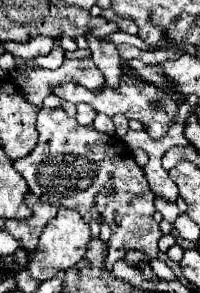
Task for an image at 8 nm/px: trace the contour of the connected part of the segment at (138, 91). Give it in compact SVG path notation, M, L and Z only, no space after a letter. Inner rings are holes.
M125 74L123 80L121 80L121 86L117 90L113 88L107 88L103 86L101 90L97 92L91 92L91 90L85 90L83 86L79 84L65 84L65 86L57 86L53 90L57 96L65 98L67 102L71 104L79 104L79 102L85 102L89 106L93 106L97 112L101 114L107 114L107 116L115 116L115 114L125 114L127 118L133 118L137 122L143 124L145 132L153 138L153 140L159 140L161 136L165 136L165 132L169 130L169 126L173 124L173 120L177 118L177 102L171 100L171 96L167 92L159 92L157 88L153 88L153 84L141 80L139 76L135 74Z

